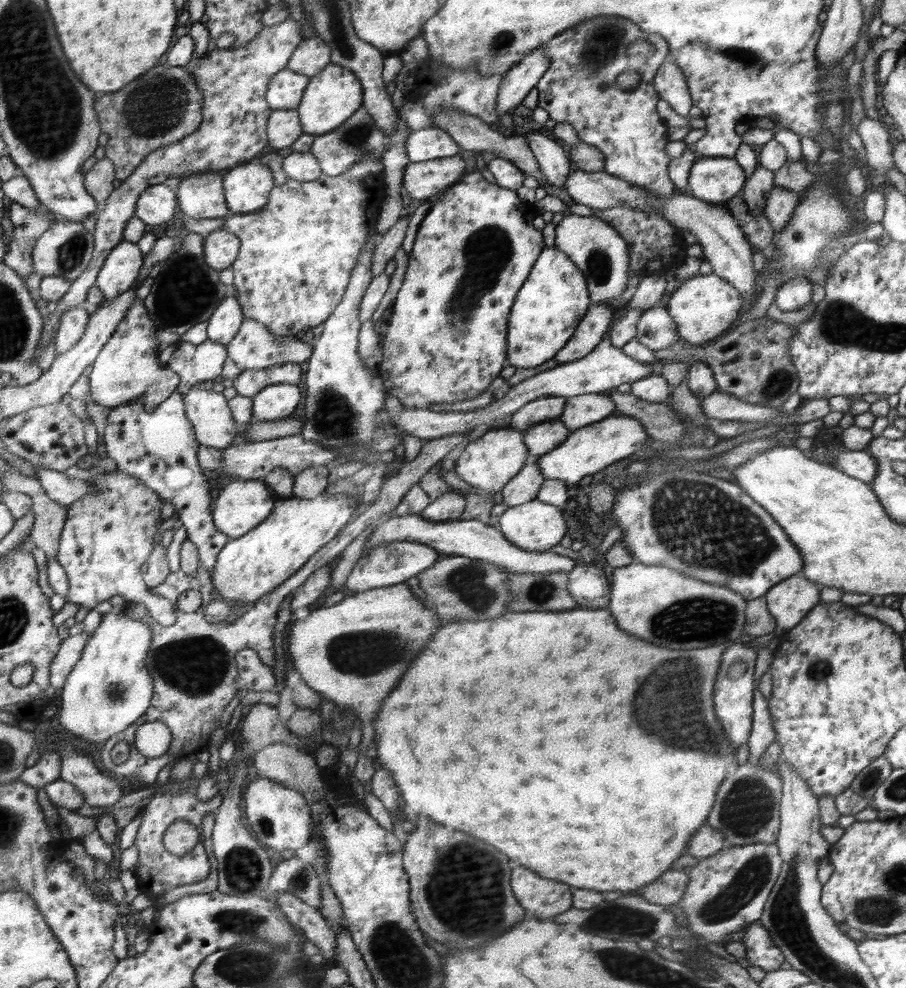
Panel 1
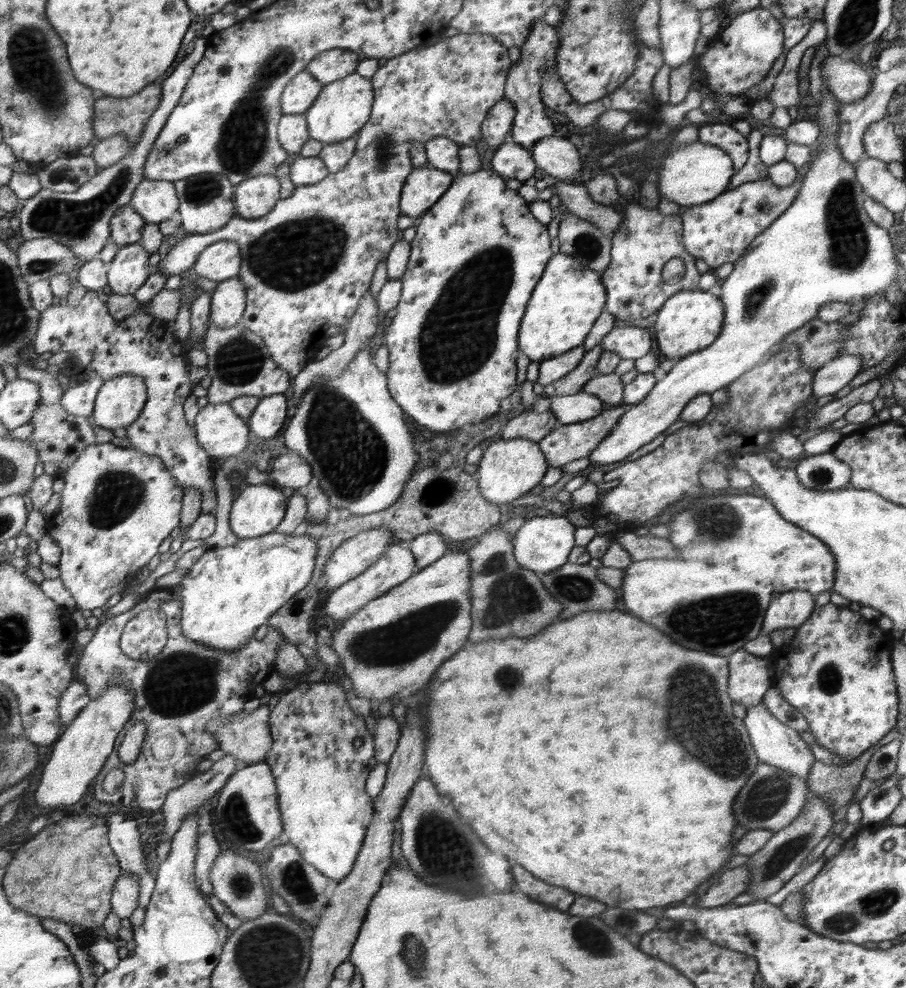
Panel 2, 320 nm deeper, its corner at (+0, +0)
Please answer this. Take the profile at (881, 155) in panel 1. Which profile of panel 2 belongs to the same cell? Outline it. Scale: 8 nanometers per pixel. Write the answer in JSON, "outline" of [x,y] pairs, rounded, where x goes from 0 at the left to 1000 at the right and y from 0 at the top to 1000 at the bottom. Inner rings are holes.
{"outline":[[[915,58],[907,63],[908,88],[933,106],[945,103],[960,94],[962,84],[958,69],[934,58]]]}

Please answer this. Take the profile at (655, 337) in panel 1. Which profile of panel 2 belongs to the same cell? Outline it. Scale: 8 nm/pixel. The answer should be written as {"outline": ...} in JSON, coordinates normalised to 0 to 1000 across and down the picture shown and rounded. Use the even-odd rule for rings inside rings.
{"outline":[[[682,327],[669,338],[661,350],[667,355],[680,356],[687,363],[702,364],[720,354],[720,340],[714,332],[693,327]]]}

